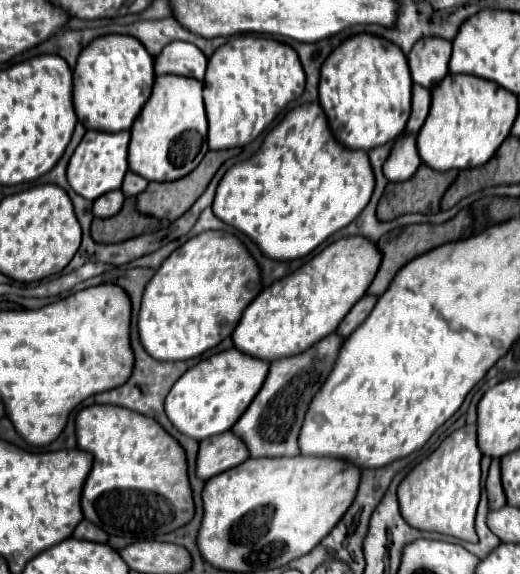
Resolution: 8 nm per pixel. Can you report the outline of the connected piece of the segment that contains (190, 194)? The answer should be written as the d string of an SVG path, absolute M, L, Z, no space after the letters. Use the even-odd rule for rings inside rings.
M207 152L205 158L201 160L201 164L185 178L179 178L177 182L151 182L147 186L147 190L137 196L137 210L141 214L147 214L147 216L155 216L155 218L167 218L171 222L175 222L179 216L183 216L193 204L195 200L205 192L205 188L209 186L211 178L215 176L215 172L219 170L219 166L231 156L231 152ZM151 194L153 194L153 202L151 202Z

